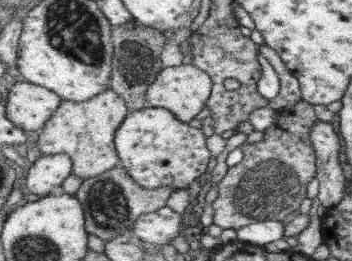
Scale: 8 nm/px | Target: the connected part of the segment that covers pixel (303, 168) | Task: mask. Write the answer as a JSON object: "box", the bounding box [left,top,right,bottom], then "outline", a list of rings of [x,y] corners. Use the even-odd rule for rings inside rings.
{"box":[213,100,317,231],"outline":[[[305,100],[281,109],[277,113],[275,125],[271,125],[264,133],[263,141],[257,143],[243,143],[241,147],[245,152],[242,164],[229,168],[226,176],[218,183],[216,196],[213,197],[214,209],[213,223],[223,228],[233,228],[238,231],[244,226],[251,226],[257,221],[281,220],[283,223],[291,222],[299,210],[303,210],[303,200],[307,196],[309,182],[317,175],[317,155],[311,141],[311,130],[317,124],[317,114],[313,103]]]}

